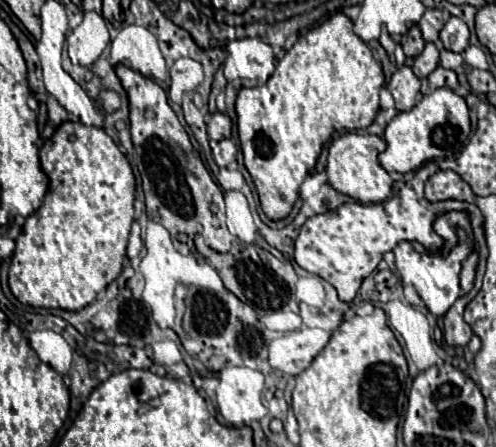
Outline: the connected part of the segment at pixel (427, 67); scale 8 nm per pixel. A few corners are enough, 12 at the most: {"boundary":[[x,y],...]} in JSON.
{"boundary":[[433,42],[415,58],[413,72],[427,78],[439,64],[439,50]]}

